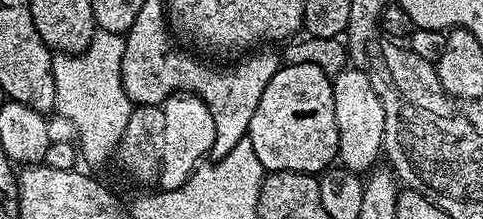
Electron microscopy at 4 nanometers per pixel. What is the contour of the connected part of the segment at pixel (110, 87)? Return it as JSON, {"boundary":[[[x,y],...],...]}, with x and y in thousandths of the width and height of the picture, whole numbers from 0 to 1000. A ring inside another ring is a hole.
{"boundary":[[[199,137],[193,187],[166,251],[116,247],[106,274],[114,356],[114,507],[151,553],[170,740],[205,763],[232,740],[275,502],[271,447],[251,379],[251,269],[261,174]]]}

